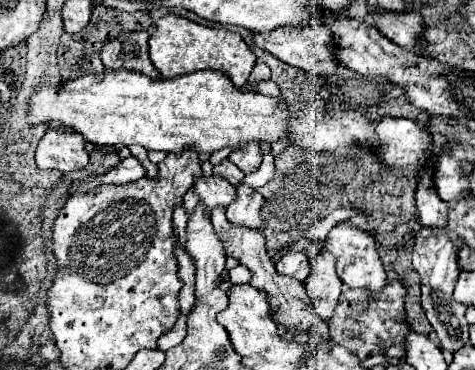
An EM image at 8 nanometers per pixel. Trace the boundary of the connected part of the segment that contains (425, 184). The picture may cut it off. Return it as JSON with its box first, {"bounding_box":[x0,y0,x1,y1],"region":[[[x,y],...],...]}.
{"bounding_box":[416,169,448,229],"region":[[[430,169],[422,173],[418,179],[416,203],[418,203],[418,217],[424,227],[438,227],[438,229],[446,227],[448,205],[444,205],[444,201],[438,201],[438,195],[434,193]]]}

